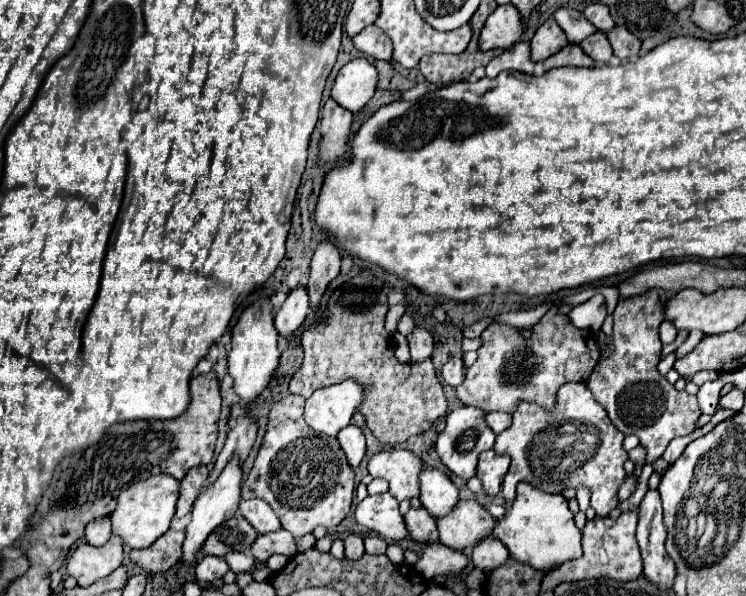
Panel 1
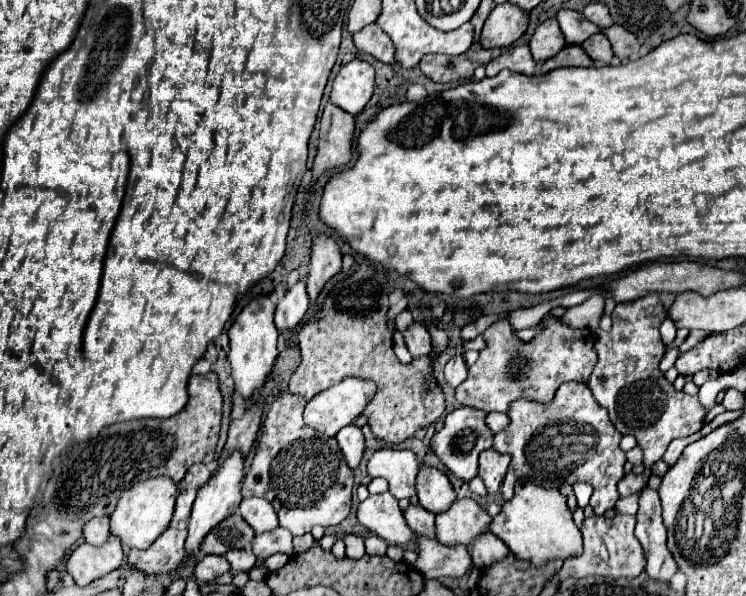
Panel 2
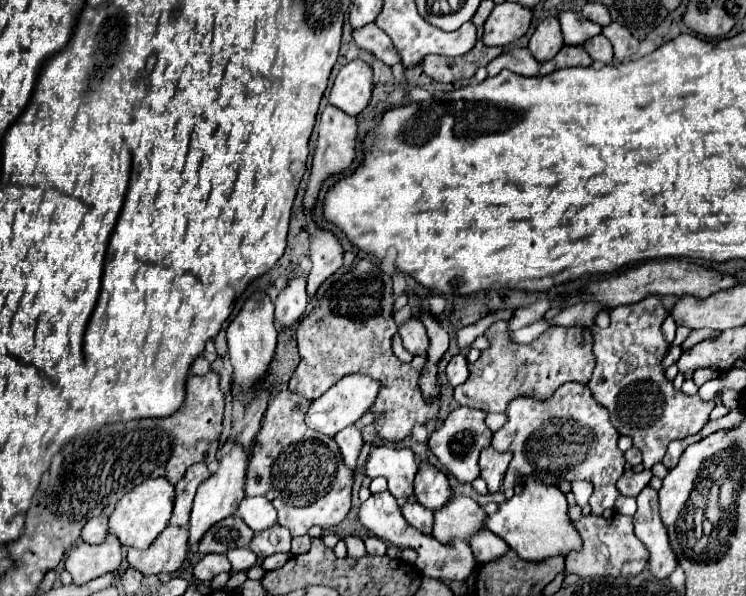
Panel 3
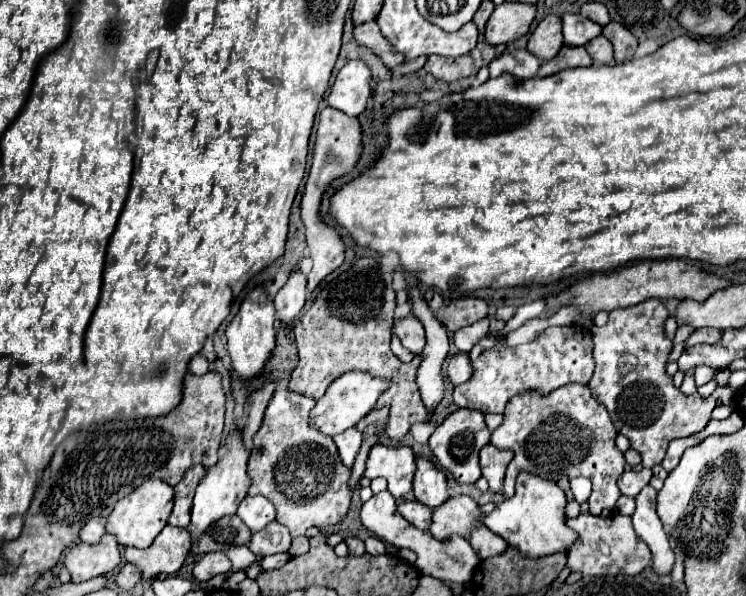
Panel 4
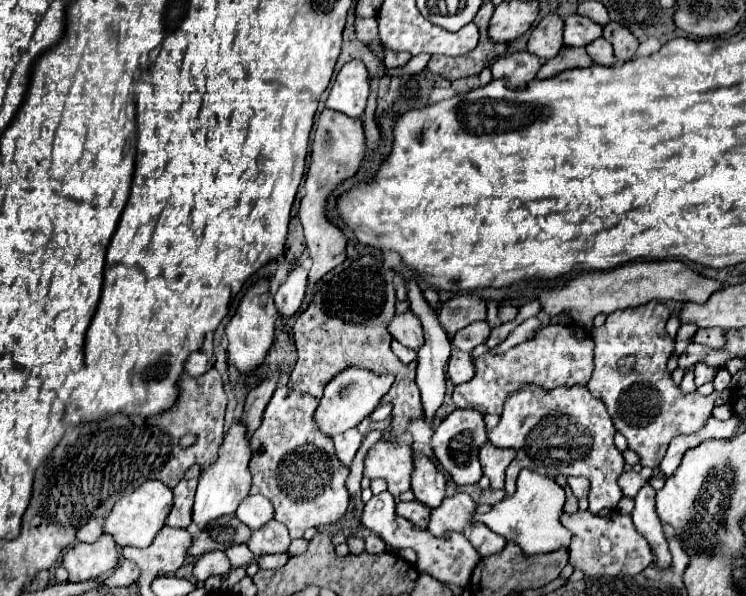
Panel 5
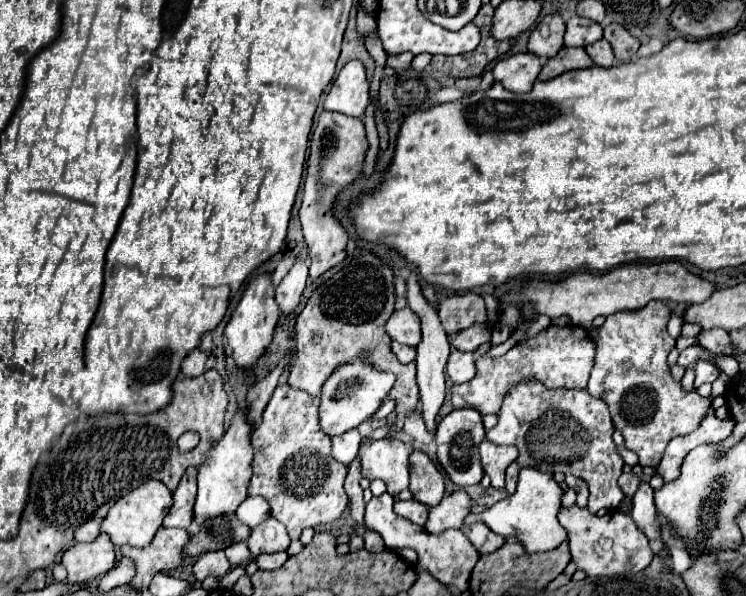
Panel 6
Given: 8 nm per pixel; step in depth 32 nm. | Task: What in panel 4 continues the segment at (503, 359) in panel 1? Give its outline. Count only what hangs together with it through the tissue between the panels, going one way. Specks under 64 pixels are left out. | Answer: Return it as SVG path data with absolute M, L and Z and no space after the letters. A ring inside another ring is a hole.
M494 320L490 324L490 336L496 338L494 348L484 350L480 358L472 364L472 378L454 388L454 402L462 408L480 410L484 414L498 412L502 414L508 400L516 394L524 392L540 392L550 394L556 388L578 382L588 384L594 372L594 356L592 356L592 334L584 326L556 326L546 328L534 342L522 346L506 348L506 336L502 336L502 328L506 322Z

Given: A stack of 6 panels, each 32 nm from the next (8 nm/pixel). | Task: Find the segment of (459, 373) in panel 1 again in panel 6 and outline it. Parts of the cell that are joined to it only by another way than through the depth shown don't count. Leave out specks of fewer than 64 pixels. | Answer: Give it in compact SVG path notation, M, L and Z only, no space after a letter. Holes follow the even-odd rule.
M452 350L450 358L448 358L448 364L446 364L446 372L448 372L448 376L450 376L450 380L452 380L454 384L472 380L474 374L476 374L472 352Z

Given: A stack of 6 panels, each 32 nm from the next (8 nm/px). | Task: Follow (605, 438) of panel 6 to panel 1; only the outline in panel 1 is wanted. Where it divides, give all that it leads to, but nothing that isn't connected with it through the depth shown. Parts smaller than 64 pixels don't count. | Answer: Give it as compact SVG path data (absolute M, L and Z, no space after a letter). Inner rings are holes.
M584 382L564 384L552 412L522 402L512 412L512 418L512 426L498 434L494 442L498 454L508 454L512 458L502 484L506 502L514 500L518 482L528 482L542 492L562 492L564 486L586 486L592 492L592 508L600 518L606 518L618 506L618 488L628 478L624 472L624 462L628 460L628 454L622 448L624 434L614 428Z

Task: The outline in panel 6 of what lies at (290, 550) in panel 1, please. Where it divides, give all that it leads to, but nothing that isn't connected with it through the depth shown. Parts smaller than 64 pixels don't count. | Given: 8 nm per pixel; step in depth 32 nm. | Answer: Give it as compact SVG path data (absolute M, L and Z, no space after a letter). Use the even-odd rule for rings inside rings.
M268 518L260 526L256 526L248 538L248 548L252 556L260 554L274 554L274 552L286 552L290 546L290 536L276 518Z

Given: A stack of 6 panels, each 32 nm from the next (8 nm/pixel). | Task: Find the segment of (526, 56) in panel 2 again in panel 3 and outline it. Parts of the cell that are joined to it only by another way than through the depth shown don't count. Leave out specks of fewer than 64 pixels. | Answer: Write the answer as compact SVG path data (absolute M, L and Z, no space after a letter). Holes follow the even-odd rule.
M514 48L514 50L508 50L508 52L500 54L498 58L494 58L486 66L486 70L488 70L488 76L496 76L504 68L508 68L510 72L516 72L520 76L536 76L538 66L540 64L534 60L534 56L530 54L528 48Z

